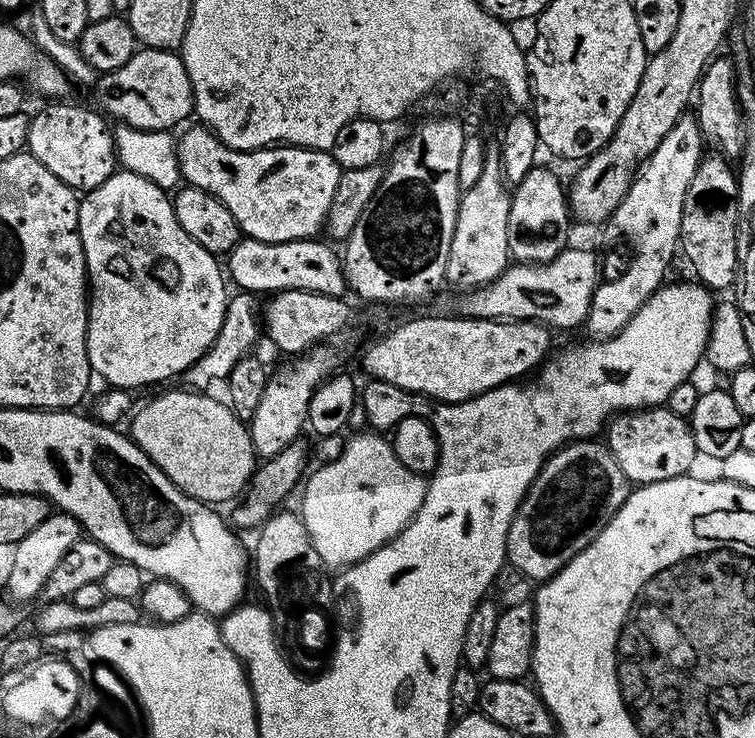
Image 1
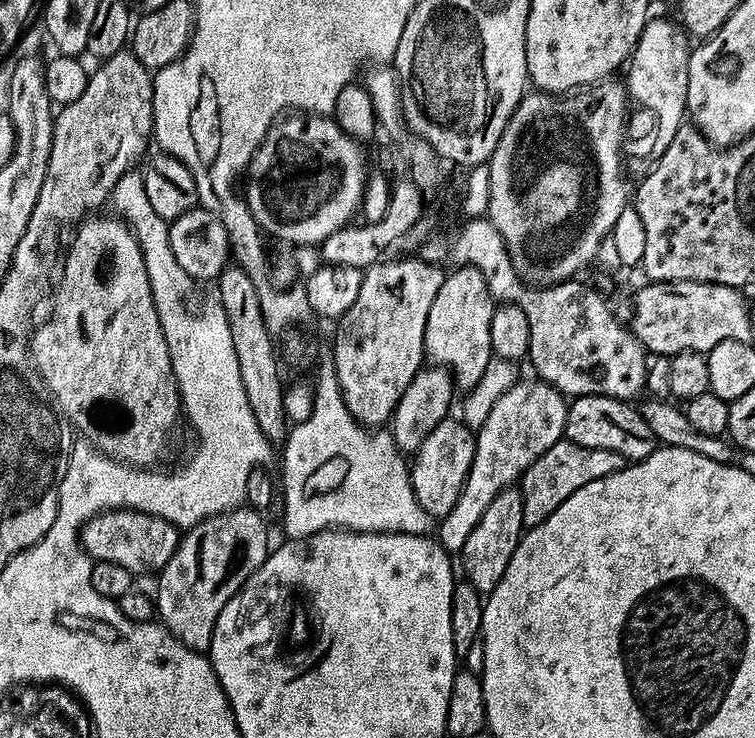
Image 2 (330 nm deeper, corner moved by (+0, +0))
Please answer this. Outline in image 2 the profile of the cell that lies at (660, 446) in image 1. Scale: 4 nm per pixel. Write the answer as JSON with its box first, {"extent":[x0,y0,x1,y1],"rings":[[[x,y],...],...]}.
{"extent":[564,396,658,462],"rings":[[[577,396],[567,405],[564,436],[578,446],[614,450],[622,454],[628,462],[644,460],[656,451],[658,441],[654,438],[654,430],[646,426],[639,411],[635,407],[631,408],[632,406],[631,403],[616,400],[613,396]]]}

